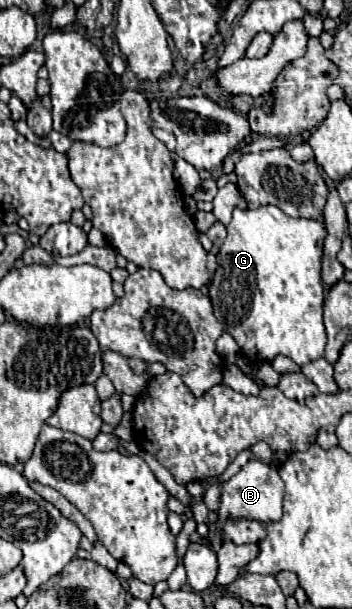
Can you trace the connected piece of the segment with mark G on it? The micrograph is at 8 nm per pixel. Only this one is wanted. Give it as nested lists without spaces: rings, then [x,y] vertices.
[[[277,206],[233,210],[227,238],[217,254],[219,268],[211,278],[209,298],[223,332],[235,338],[249,362],[271,362],[283,354],[303,366],[323,356],[327,344],[321,286],[325,234],[323,222],[289,218]]]

